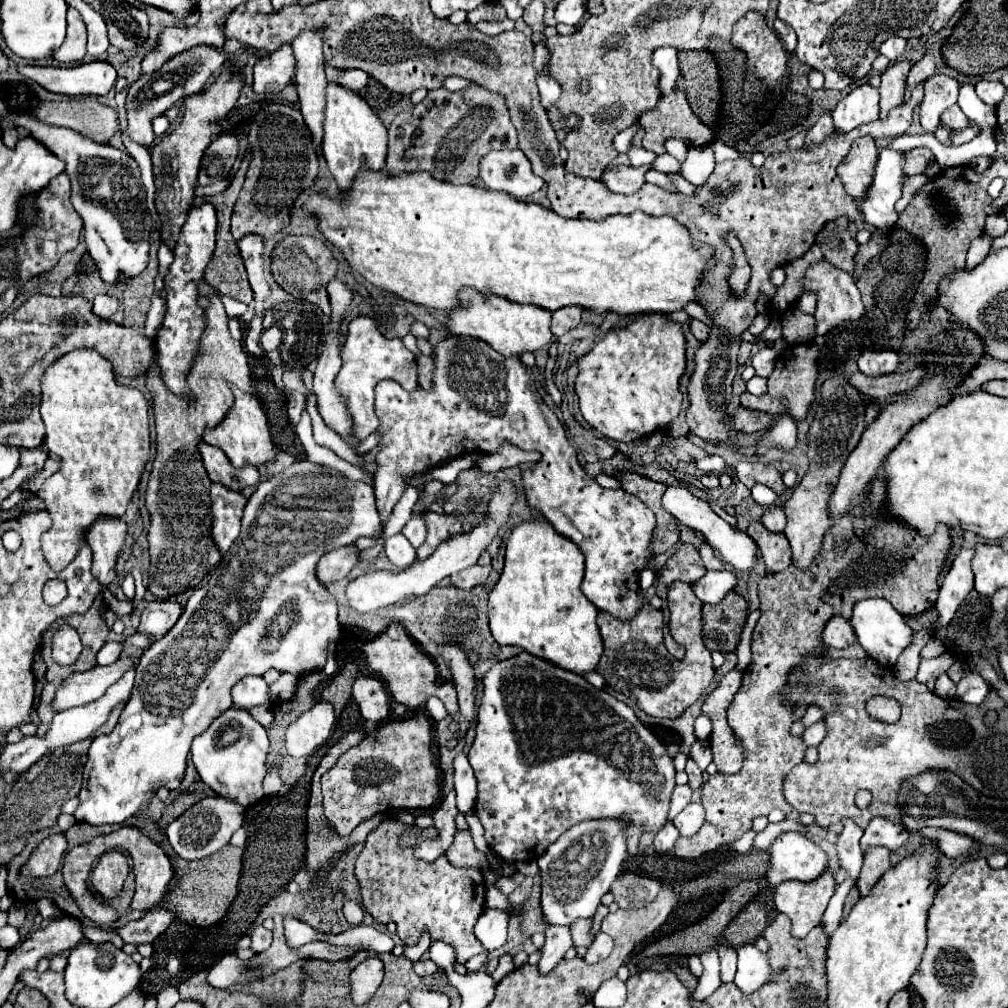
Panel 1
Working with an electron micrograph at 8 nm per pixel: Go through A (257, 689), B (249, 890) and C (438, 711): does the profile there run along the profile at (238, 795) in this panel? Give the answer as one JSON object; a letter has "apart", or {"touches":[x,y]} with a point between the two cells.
{"A":{"touches":[239,708]},"B":{"touches":[254,804]},"C":"apart"}

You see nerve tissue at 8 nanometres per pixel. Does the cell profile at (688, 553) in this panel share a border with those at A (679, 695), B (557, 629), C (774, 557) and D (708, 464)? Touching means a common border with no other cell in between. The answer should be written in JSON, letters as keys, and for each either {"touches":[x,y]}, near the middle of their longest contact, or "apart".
{"A":{"touches":[675,582]},"B":"apart","C":"apart","D":"apart"}

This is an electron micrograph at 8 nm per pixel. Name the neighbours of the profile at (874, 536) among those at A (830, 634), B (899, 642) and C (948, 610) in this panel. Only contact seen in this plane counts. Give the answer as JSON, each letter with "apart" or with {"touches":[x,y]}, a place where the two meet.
{"A":{"touches":[826,625]},"B":{"touches":[878,597]},"C":{"touches":[937,596]}}

